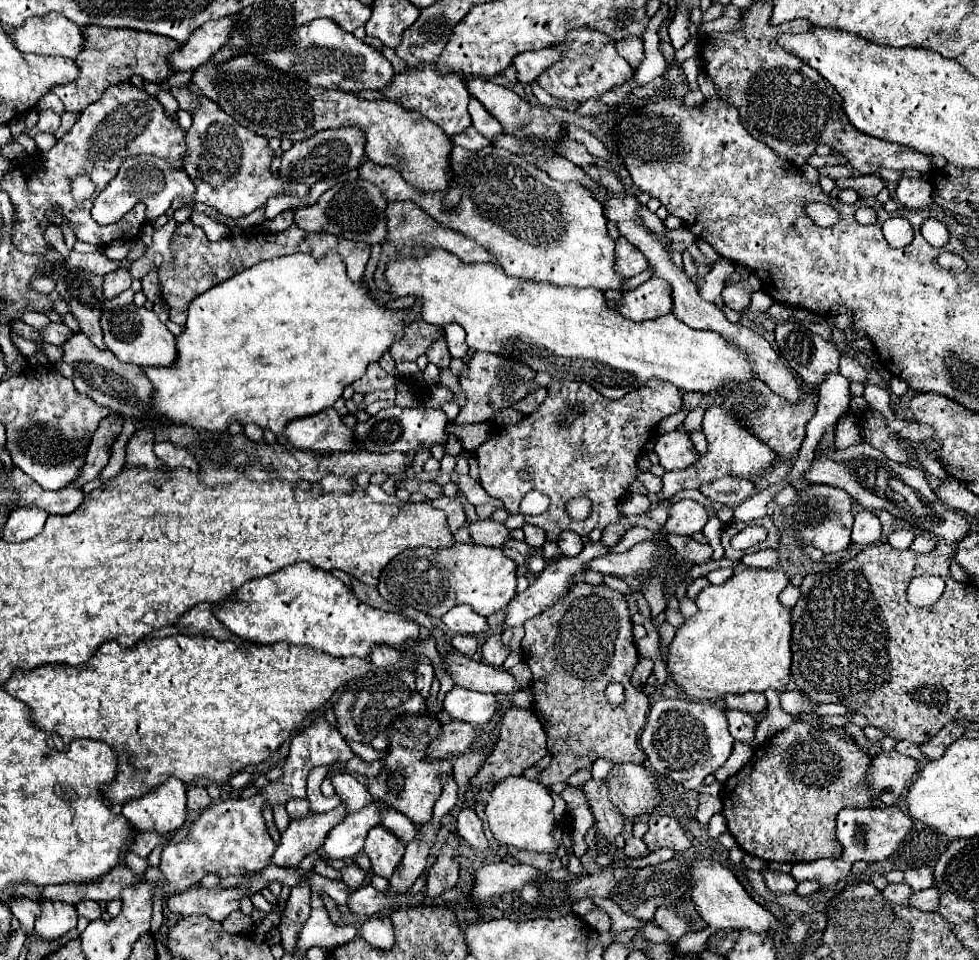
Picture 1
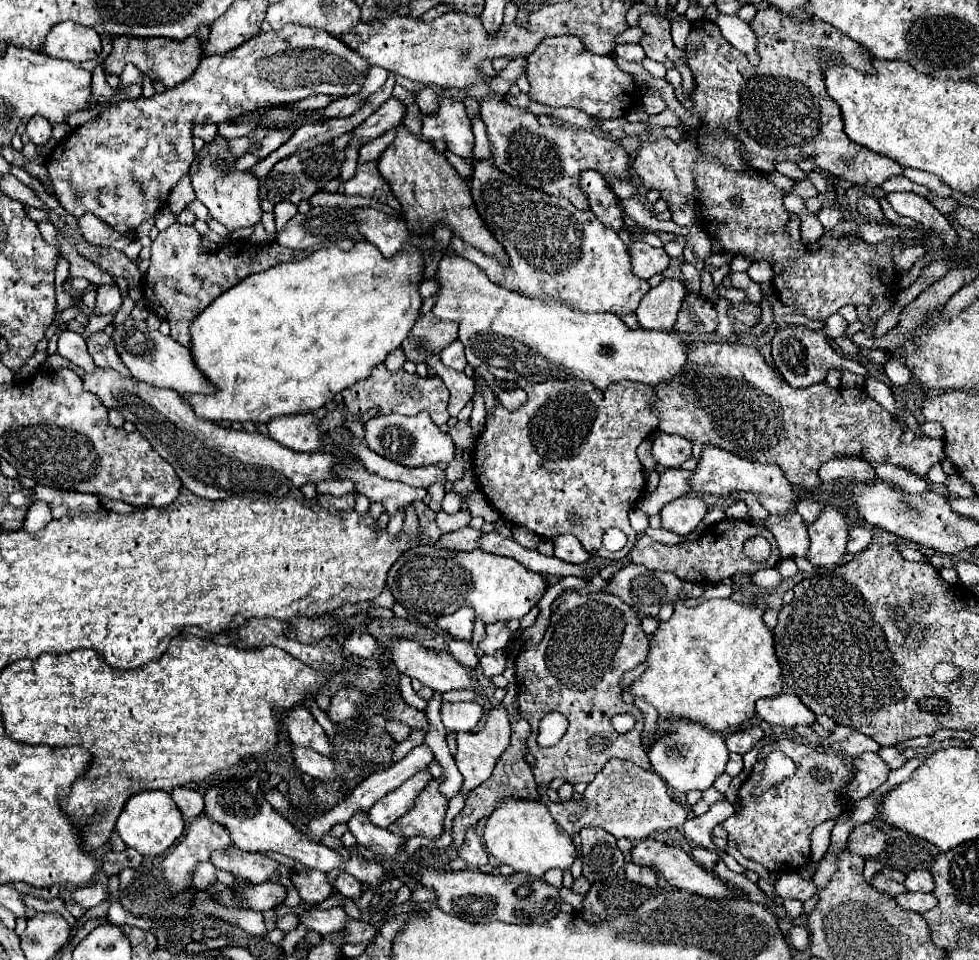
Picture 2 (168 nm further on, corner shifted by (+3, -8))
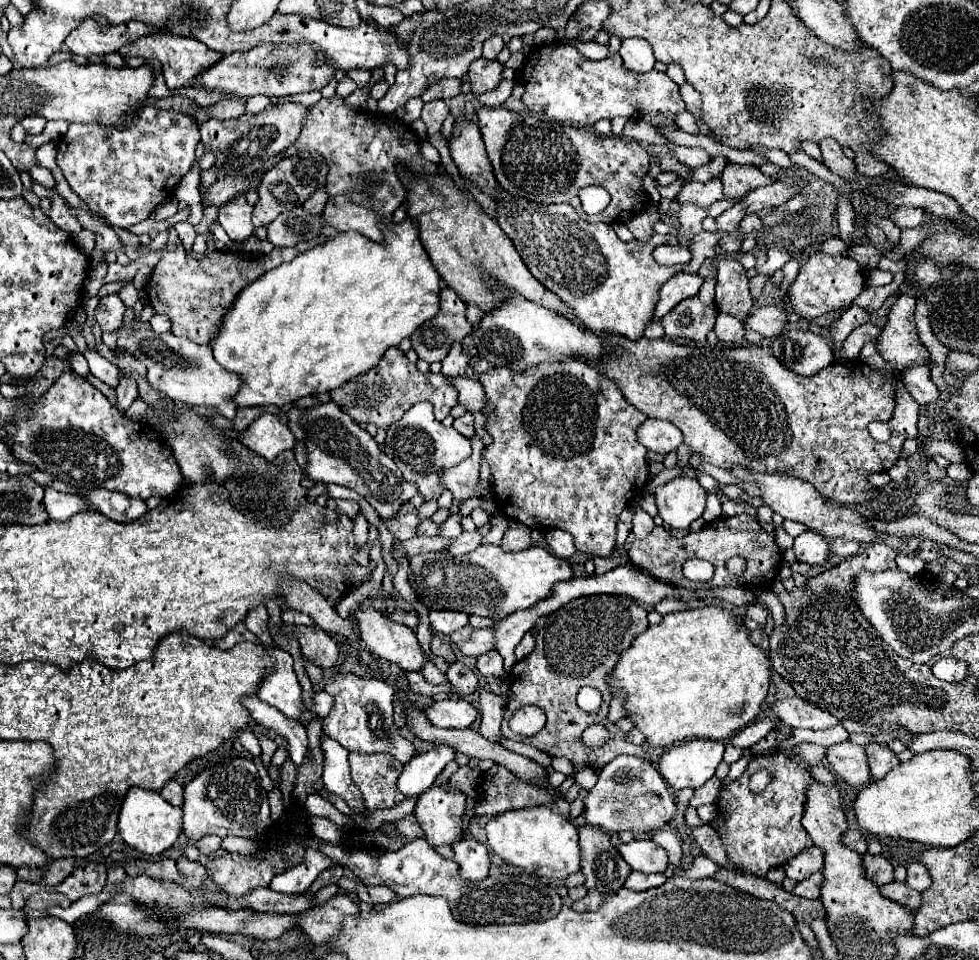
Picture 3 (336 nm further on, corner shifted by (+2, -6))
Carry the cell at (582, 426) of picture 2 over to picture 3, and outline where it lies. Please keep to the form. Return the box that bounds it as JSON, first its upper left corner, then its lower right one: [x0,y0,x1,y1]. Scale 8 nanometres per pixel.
[479,359,649,557]

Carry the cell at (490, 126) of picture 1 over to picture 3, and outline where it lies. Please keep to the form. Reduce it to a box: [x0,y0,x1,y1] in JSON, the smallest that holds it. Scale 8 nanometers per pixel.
[423,79,461,103]

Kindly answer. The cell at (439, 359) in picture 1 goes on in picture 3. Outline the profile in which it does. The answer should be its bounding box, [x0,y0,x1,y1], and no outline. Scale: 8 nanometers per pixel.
[451,375,485,411]

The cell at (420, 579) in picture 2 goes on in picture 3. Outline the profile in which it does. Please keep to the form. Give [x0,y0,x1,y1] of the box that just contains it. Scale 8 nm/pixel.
[409,545,573,619]

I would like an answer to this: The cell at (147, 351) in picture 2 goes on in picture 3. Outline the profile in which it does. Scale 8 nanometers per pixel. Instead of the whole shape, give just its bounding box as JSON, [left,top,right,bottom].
[117,327,241,419]

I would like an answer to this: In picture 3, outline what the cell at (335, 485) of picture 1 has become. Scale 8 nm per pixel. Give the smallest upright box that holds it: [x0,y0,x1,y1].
[333,499,359,517]

